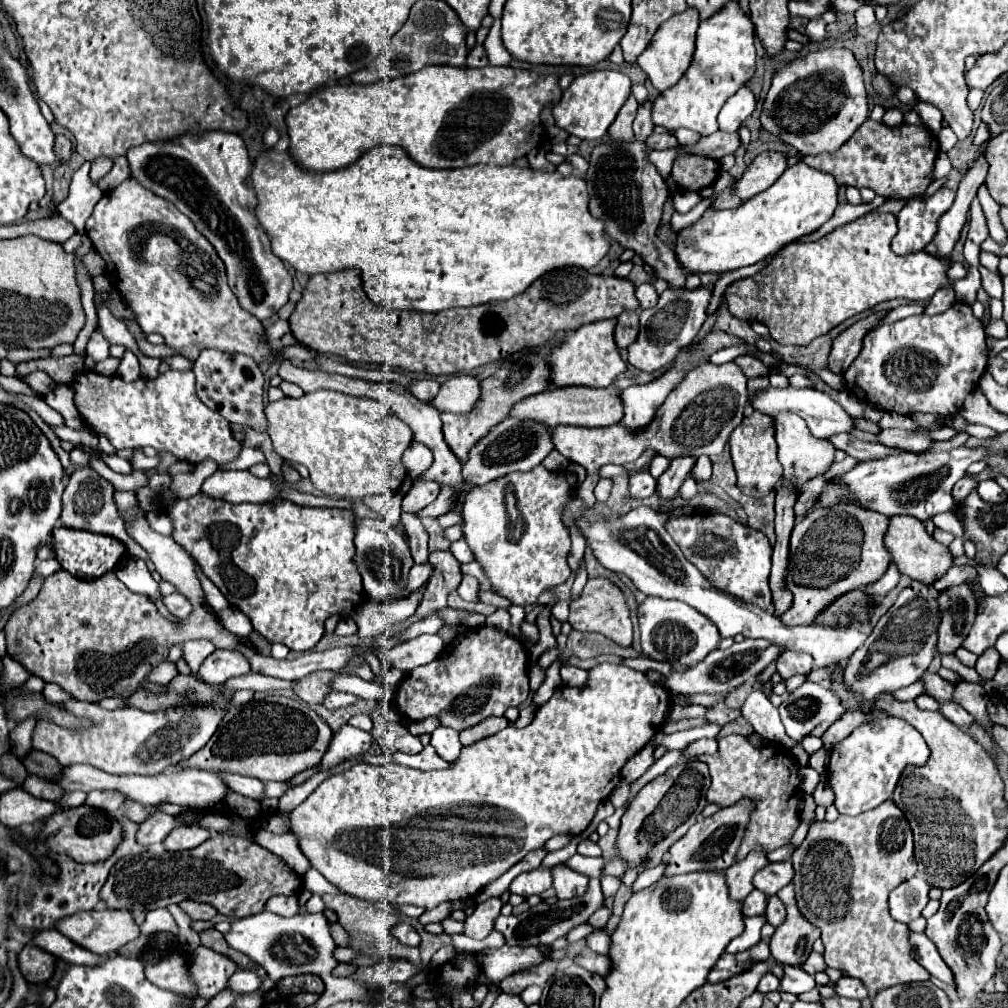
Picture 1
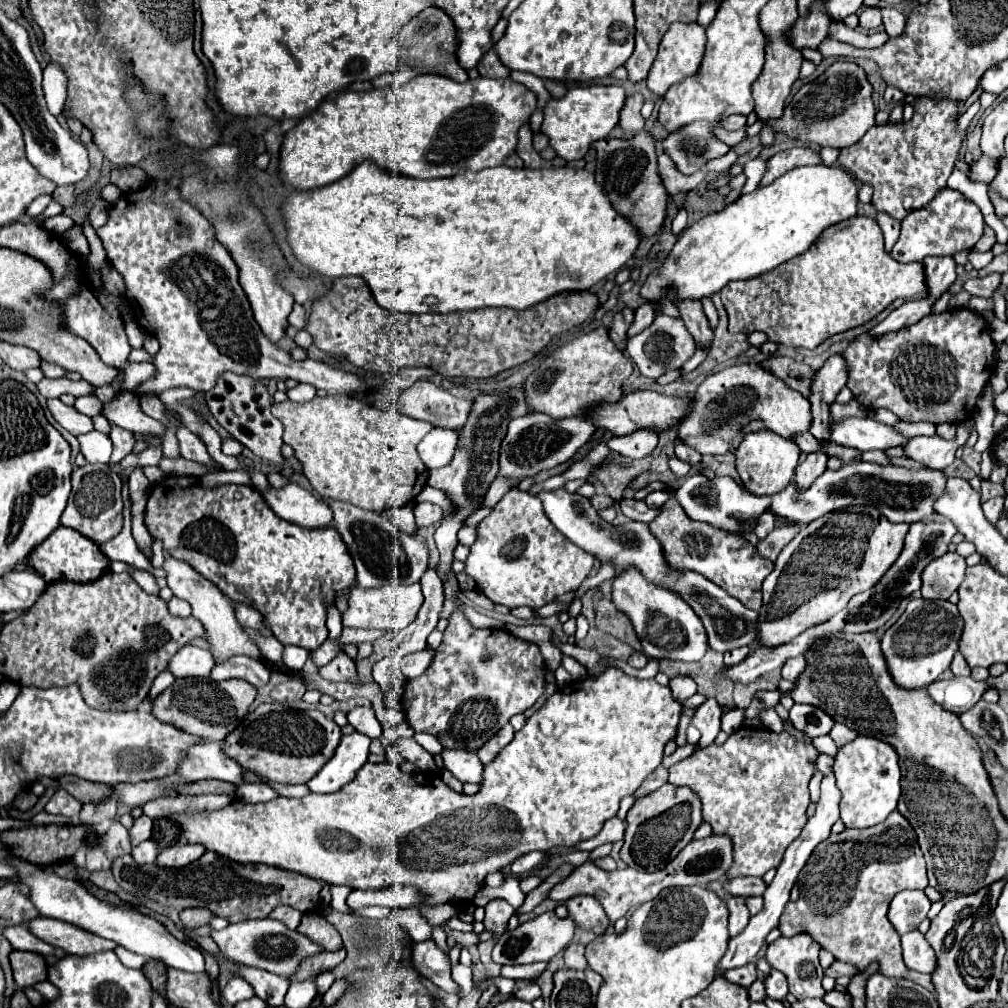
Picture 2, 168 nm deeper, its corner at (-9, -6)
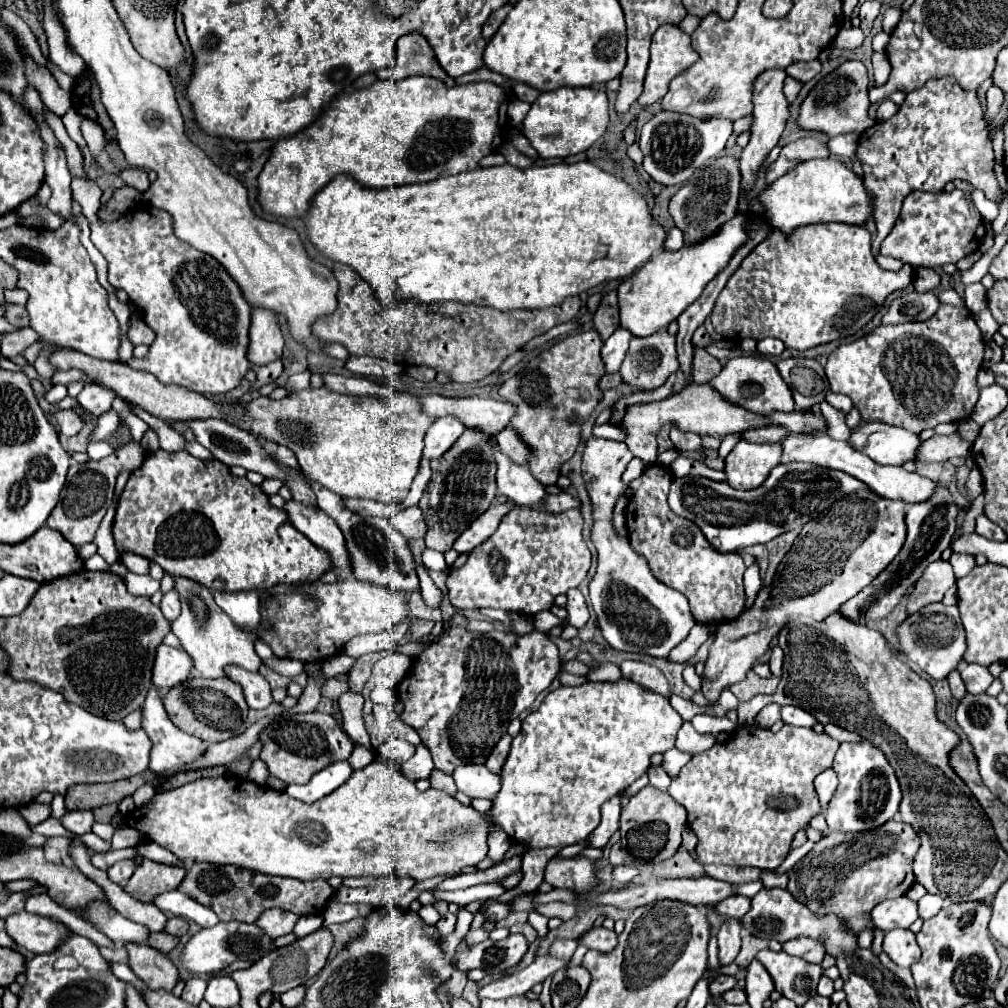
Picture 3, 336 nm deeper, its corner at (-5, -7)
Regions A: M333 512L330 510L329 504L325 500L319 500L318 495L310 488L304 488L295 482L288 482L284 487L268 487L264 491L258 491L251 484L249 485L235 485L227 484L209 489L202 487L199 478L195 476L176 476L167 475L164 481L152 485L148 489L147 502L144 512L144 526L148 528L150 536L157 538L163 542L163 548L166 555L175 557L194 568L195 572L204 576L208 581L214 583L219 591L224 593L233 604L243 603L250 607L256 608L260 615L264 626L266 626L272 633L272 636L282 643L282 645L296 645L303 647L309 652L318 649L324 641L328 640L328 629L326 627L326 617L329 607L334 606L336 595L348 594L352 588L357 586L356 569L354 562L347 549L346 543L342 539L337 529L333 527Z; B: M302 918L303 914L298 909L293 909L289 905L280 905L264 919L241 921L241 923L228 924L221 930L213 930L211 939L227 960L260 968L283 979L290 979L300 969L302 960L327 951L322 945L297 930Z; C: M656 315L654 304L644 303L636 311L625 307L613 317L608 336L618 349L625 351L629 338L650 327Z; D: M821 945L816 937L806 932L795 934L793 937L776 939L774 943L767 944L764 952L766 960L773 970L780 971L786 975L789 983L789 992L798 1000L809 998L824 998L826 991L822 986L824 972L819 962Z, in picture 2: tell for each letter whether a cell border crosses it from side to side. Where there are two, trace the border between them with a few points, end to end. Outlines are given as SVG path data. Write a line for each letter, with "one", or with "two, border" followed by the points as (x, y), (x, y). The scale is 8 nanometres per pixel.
A: two, border (258, 491), (266, 501), (266, 504), (278, 516), (290, 523), (310, 528), (331, 525)
B: two, border (269, 916), (279, 920), (288, 928), (296, 929)
C: two, border (635, 311), (633, 313), (633, 321), (626, 333), (629, 337)
D: one

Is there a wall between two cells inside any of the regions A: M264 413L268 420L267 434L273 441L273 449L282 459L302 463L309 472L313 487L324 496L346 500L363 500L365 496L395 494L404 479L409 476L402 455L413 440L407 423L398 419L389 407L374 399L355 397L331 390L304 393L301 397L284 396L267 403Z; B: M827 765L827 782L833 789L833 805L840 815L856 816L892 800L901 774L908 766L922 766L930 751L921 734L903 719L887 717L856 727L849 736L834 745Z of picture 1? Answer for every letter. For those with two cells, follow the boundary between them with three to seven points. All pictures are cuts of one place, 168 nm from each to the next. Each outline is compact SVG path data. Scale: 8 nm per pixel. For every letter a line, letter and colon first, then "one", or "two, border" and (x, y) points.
A: one
B: one

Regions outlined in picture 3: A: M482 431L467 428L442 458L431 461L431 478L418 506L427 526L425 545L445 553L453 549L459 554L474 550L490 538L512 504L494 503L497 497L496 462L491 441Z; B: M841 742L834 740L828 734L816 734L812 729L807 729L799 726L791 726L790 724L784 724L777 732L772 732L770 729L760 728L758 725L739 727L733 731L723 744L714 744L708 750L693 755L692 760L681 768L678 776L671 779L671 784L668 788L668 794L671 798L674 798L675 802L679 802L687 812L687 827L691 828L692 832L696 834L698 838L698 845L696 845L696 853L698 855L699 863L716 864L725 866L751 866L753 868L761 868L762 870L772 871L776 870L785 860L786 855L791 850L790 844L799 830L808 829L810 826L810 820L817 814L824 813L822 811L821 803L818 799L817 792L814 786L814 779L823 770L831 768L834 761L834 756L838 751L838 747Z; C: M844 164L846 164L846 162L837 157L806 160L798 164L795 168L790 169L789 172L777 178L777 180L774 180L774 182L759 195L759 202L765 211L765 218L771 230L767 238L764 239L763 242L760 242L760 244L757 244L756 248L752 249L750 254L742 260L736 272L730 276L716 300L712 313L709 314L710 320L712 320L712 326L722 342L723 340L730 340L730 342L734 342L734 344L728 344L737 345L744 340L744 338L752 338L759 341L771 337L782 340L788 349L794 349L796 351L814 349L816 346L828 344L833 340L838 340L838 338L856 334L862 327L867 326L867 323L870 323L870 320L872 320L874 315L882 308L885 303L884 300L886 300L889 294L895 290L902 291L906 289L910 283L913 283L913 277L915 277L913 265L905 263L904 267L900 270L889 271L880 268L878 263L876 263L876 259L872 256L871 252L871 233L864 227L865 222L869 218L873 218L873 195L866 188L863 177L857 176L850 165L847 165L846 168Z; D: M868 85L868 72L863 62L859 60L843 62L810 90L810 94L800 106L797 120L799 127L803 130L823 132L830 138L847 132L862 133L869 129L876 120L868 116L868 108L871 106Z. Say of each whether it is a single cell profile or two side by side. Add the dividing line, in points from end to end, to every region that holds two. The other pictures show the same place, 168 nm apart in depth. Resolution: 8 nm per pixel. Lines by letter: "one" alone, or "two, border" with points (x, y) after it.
A: two, border (494, 503), (463, 531), (451, 545), (452, 548)
B: one
C: two, border (863, 226), (840, 222), (816, 222), (799, 225), (789, 233), (776, 228), (771, 229)
D: one

